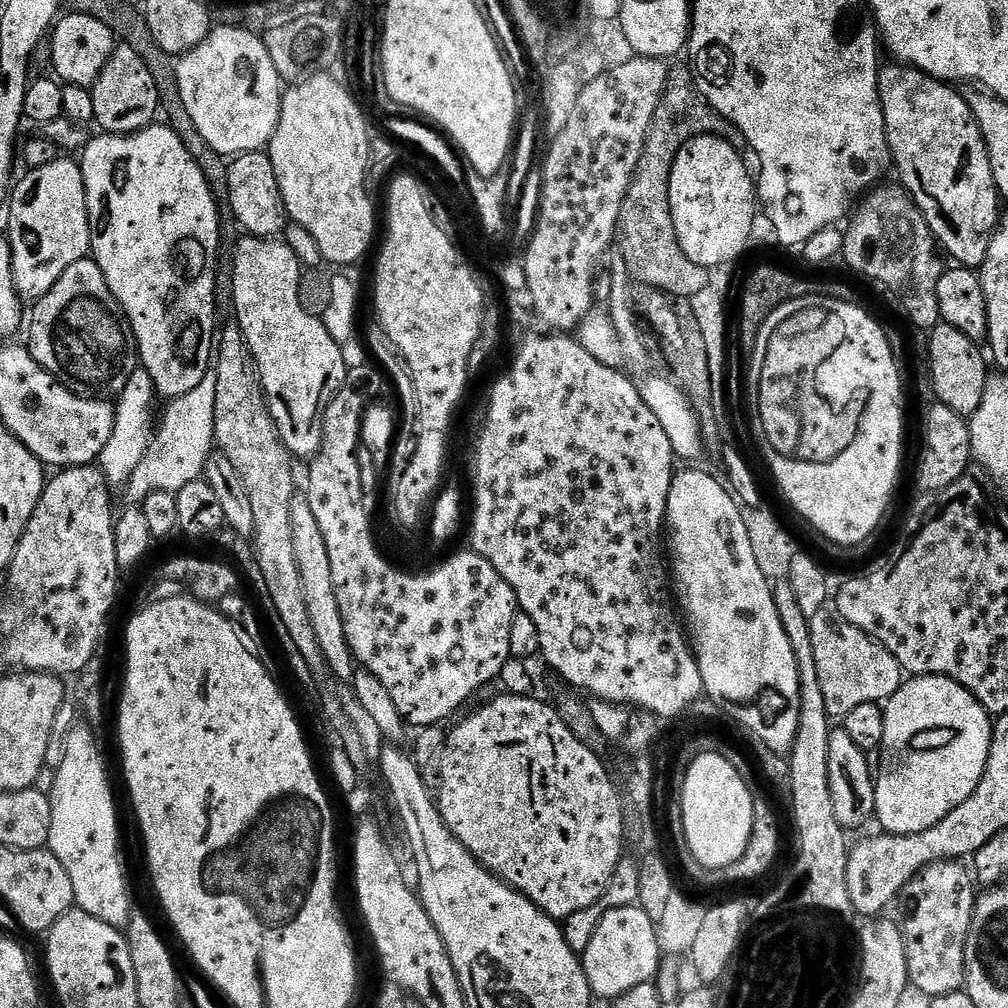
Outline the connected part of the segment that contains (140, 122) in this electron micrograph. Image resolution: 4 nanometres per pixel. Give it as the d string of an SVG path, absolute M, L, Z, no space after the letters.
M121 43L112 53L111 60L90 89L92 112L108 134L129 134L150 127L162 108L162 93L156 85L156 75L129 44Z

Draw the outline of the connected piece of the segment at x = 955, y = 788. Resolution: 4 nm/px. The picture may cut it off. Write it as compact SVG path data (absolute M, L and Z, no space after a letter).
M917 676L901 683L884 708L884 761L875 773L875 819L880 820L881 829L894 835L916 835L957 811L975 793L987 770L993 725L990 713L950 678Z

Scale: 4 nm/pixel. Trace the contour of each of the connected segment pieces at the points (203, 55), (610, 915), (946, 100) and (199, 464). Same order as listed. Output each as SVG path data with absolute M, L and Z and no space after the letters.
M213 27L197 48L183 55L176 64L178 90L184 103L184 111L194 120L205 142L225 158L235 158L251 152L264 152L271 145L280 126L281 109L285 97L280 96L281 69L277 57L263 44L255 32L247 32L247 27Z
M641 907L610 909L602 916L584 952L582 948L582 963L593 997L600 999L601 996L607 1002L613 1002L634 987L655 981L662 965L662 955L659 950L658 926Z
M896 62L880 70L880 100L884 106L888 146L892 150L895 167L900 167L903 187L908 189L913 202L922 210L939 247L945 253L948 251L957 265L976 270L986 258L992 236L1002 220L1002 197L984 135L972 113L972 105L956 92L959 91L955 87Z
M210 368L202 382L190 390L189 394L179 396L166 407L162 424L142 461L128 477L126 502L141 505L149 495L175 494L190 482L199 480L205 473L207 460L215 447L214 402L217 400L217 372Z

